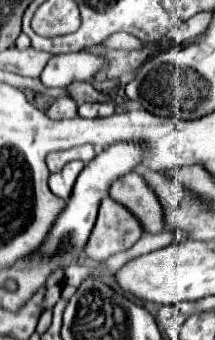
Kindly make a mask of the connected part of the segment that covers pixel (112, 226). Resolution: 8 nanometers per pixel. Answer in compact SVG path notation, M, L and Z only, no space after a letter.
M107 197L101 201L95 227L85 245L85 255L95 261L105 261L107 257L133 247L141 233L141 223L137 223L125 207Z

